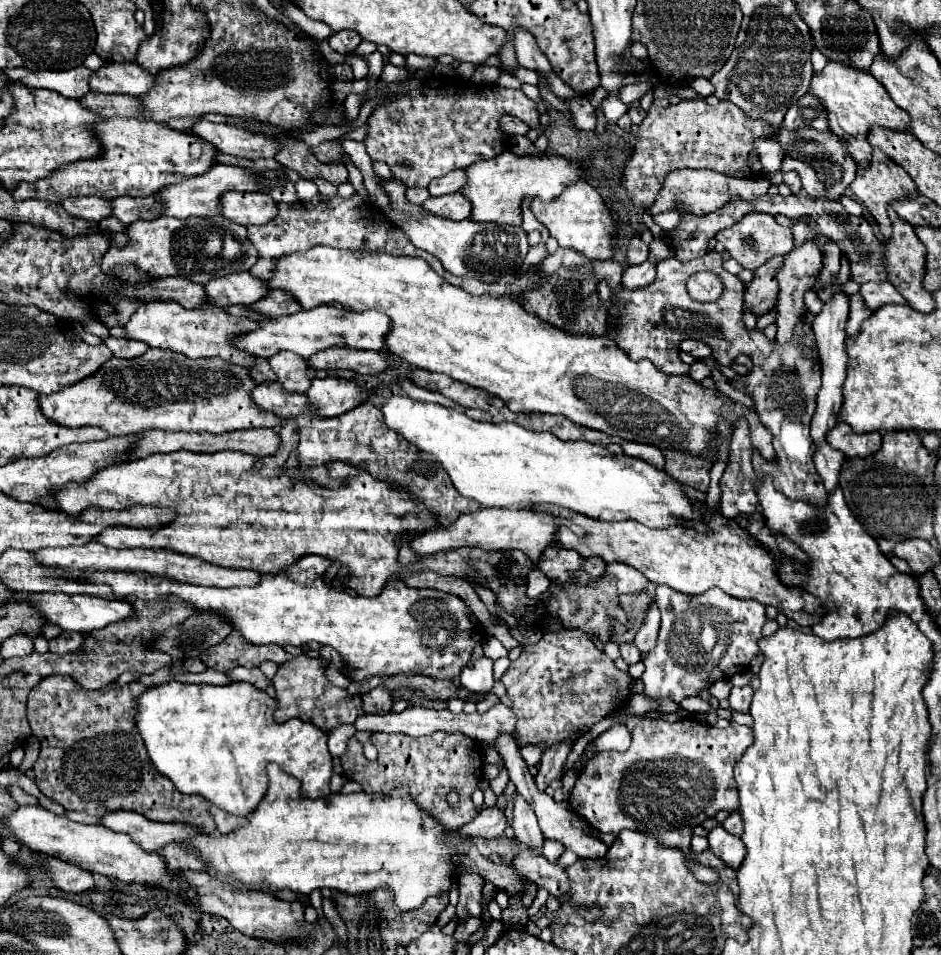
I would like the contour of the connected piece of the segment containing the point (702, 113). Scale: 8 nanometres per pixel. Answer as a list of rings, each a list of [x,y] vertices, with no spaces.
[[[680,100],[668,108],[652,106],[638,126],[638,142],[634,154],[624,168],[624,186],[636,208],[648,210],[668,172],[678,168],[708,168],[736,178],[762,178],[762,170],[752,152],[756,136],[770,134],[770,126],[762,120],[750,120],[738,106],[718,102],[710,106],[706,100]]]

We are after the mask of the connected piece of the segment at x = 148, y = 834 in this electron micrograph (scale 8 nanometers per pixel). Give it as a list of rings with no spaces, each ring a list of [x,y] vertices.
[[[110,812],[100,818],[100,824],[114,830],[114,832],[124,832],[128,834],[142,850],[146,852],[156,852],[168,842],[178,842],[180,838],[190,838],[196,834],[192,826],[184,826],[178,822],[164,824],[164,822],[150,822],[148,818],[142,818],[142,814],[134,812]]]

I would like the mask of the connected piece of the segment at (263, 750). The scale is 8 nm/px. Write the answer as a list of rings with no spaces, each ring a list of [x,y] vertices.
[[[172,680],[148,688],[134,700],[134,722],[154,768],[170,778],[182,794],[200,794],[230,814],[246,816],[256,808],[266,792],[268,762],[276,762],[286,774],[300,778],[304,796],[324,798],[330,794],[332,756],[326,746],[328,736],[320,728],[314,728],[314,724],[302,722],[300,718],[290,718],[290,724],[276,724],[272,720],[274,710],[276,700],[248,682],[212,686]]]

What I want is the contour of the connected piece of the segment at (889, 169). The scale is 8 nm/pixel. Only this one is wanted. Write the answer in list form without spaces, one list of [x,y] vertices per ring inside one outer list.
[[[882,150],[872,152],[872,160],[870,160],[870,168],[858,166],[858,174],[854,178],[854,182],[850,184],[850,192],[856,200],[860,200],[862,206],[868,208],[868,212],[874,216],[874,220],[880,226],[880,232],[884,234],[884,238],[890,238],[892,228],[890,228],[890,218],[886,214],[888,202],[890,200],[898,200],[902,196],[906,196],[910,192],[910,196],[916,196],[918,190],[914,186],[914,180],[906,174],[906,170],[902,170],[902,166],[898,166],[896,162],[892,162],[890,158],[886,158],[886,154],[882,154]]]

